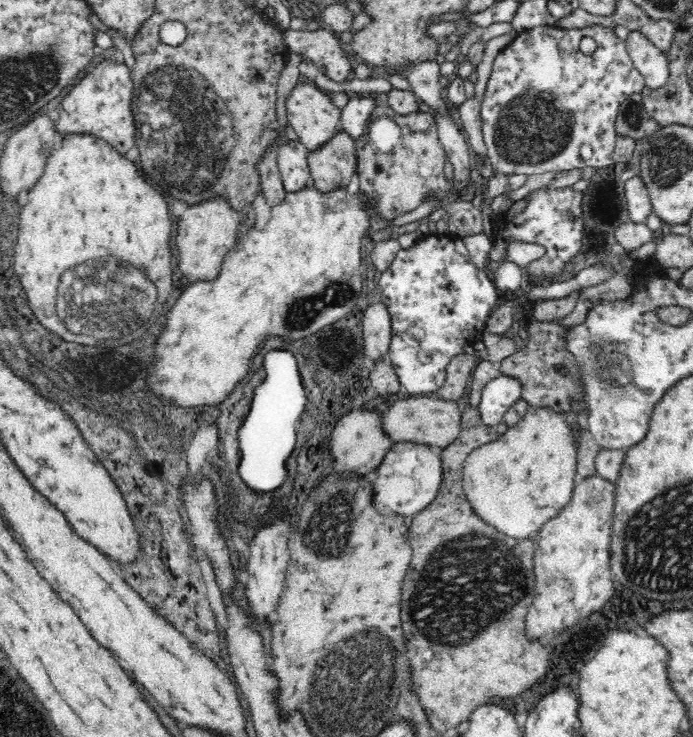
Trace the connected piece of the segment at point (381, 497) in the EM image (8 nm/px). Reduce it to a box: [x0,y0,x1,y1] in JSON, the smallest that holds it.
[371,442,441,518]

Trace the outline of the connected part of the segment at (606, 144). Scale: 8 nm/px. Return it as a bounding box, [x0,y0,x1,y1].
[481,25,645,206]

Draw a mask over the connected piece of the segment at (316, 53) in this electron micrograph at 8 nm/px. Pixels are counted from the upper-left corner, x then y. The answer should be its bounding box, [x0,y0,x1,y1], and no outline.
[284,29,353,82]

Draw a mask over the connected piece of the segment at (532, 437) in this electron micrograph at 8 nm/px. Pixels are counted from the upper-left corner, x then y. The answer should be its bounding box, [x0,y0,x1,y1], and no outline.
[463,405,578,539]

